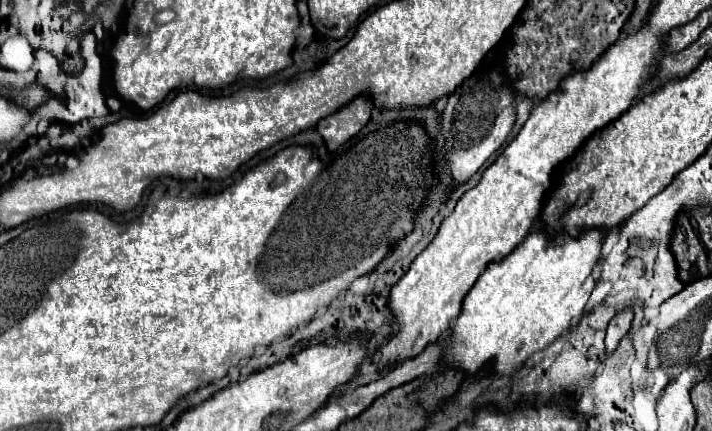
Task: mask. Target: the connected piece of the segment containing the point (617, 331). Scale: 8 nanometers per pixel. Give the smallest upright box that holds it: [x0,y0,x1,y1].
[605,307,633,351]

